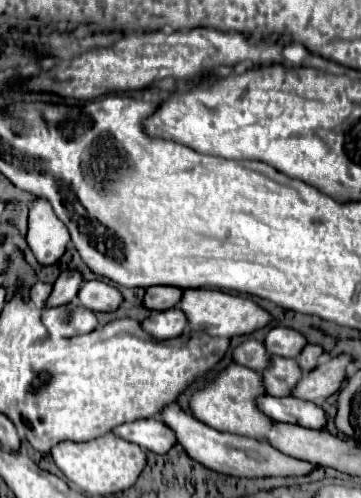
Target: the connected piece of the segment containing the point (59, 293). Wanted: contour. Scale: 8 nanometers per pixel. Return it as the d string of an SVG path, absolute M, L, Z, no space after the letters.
M79 270L61 272L57 282L53 284L53 292L51 292L49 300L47 300L47 306L53 308L53 306L69 304L77 296L77 290L81 288L81 282L83 282L83 276L81 276Z

